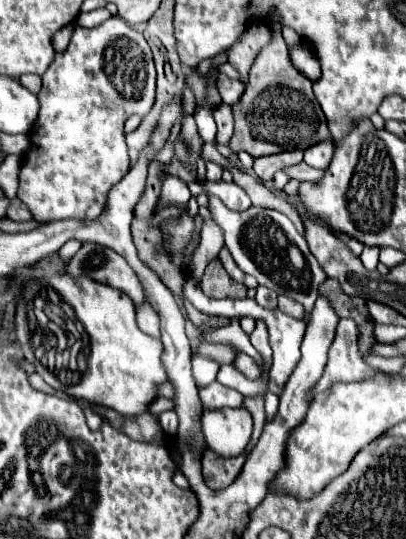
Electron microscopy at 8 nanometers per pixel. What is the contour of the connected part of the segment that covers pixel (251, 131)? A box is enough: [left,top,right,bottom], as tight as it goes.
[230,17,332,157]

